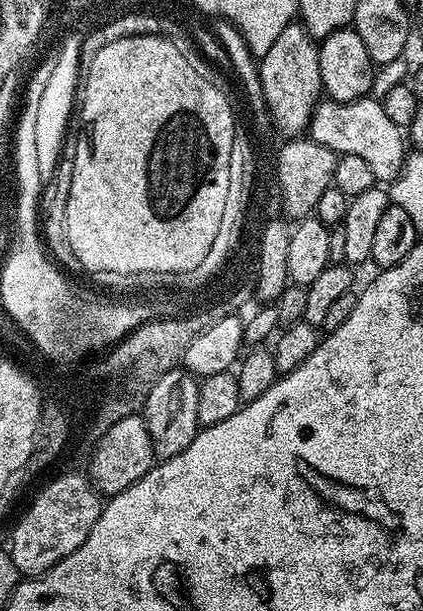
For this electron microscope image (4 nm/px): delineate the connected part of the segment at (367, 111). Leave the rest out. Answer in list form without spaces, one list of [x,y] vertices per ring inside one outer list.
[[[373,97],[356,99],[350,103],[336,103],[331,98],[318,102],[317,108],[313,111],[312,117],[309,119],[307,128],[308,138],[315,140],[319,145],[327,145],[327,149],[336,151],[338,156],[354,155],[367,161],[367,166],[371,169],[374,180],[392,181],[400,175],[403,165],[407,158],[407,135],[399,126],[395,125],[395,121],[391,121],[391,117],[387,117],[387,112],[383,109],[380,101]]]

